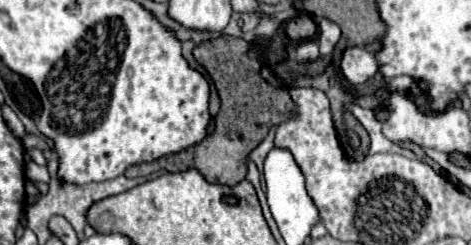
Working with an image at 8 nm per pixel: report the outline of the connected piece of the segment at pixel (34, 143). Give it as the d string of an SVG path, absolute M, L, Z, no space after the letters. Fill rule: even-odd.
M26 133L25 137L22 139L22 143L26 150L38 148L41 151L46 151L50 149L48 144L41 137L30 133Z

